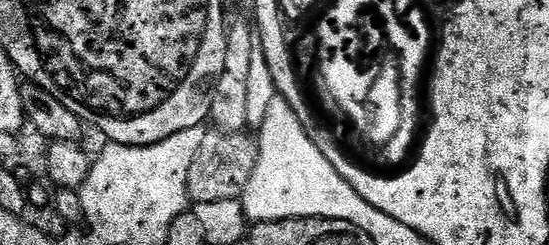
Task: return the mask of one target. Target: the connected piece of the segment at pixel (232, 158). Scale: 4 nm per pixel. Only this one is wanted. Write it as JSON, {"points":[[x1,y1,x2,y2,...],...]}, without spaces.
{"points":[[206,132,202,135,200,152,196,152,196,160,192,160,192,168,188,168,188,184,186,198,191,203,211,202,212,200,241,199,248,180,252,180,252,172,258,159,258,139,249,133,224,134]]}

